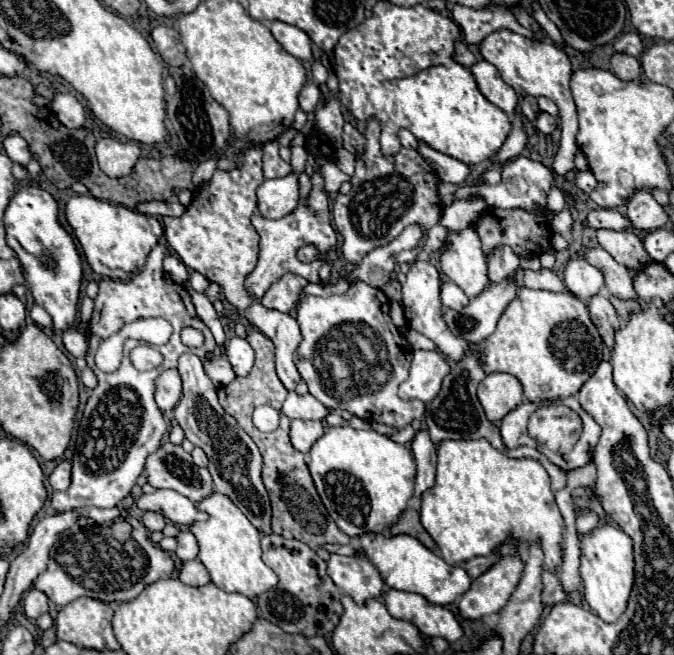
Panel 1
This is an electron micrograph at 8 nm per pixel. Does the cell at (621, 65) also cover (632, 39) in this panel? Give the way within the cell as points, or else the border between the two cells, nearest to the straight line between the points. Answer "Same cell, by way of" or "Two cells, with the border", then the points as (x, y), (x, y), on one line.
Two cells, with the border (614, 53), (625, 54), (639, 59)

